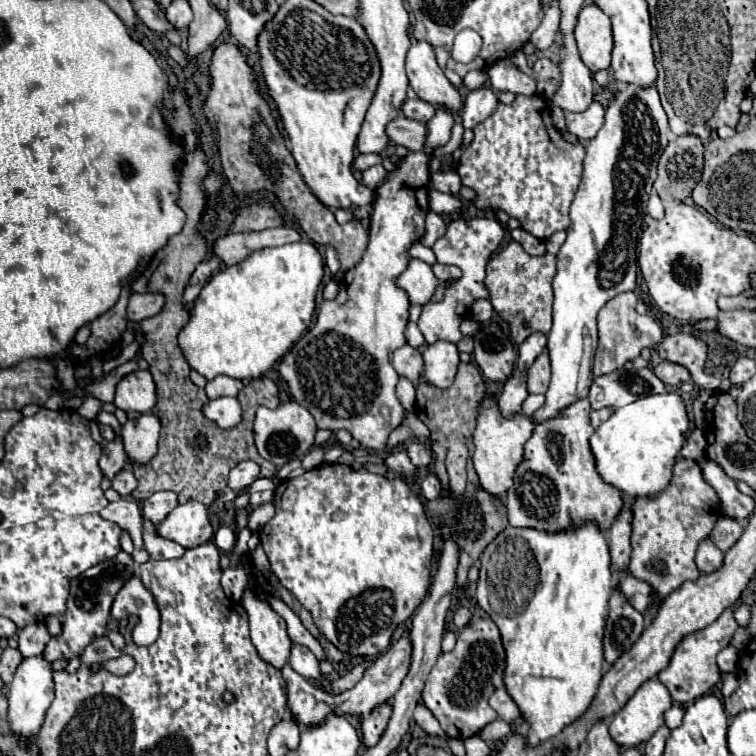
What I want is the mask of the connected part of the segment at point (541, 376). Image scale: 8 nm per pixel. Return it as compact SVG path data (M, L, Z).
M548 353L536 357L532 367L528 369L528 393L546 393L550 383L550 359Z

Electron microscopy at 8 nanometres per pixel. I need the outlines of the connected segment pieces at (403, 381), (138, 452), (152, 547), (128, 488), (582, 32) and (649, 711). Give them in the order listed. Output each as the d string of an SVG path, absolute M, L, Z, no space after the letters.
M400 377L398 385L396 385L396 395L406 411L414 409L414 385L406 377Z
M142 413L134 421L126 421L122 425L122 439L128 453L128 459L146 463L156 453L158 433L160 433L160 419L154 413Z
M142 519L142 539L144 549L150 553L152 559L178 559L184 553L184 549L178 543L160 537L156 533L156 525L148 519Z
M124 467L120 473L116 473L116 477L112 479L112 487L120 495L130 495L136 489L136 477L132 475L132 469Z
M592 3L580 9L574 35L580 57L592 73L610 67L612 27L610 27L610 17L604 15L598 9L598 5Z
M654 677L648 679L630 699L628 703L610 719L610 735L622 747L638 747L640 743L648 741L658 727L664 725L664 711L670 709L672 699L668 689Z

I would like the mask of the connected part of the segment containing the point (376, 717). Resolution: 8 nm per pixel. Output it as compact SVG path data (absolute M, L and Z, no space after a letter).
M386 701L382 705L378 705L374 711L370 711L364 721L362 721L362 733L364 733L364 743L366 747L374 747L378 743L378 739L382 737L382 733L386 731L388 719L392 713L392 703Z

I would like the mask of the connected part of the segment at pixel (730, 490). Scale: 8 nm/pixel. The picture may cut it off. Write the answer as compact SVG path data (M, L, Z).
M704 455L698 459L698 463L704 479L714 487L724 515L734 519L748 519L754 513L754 499L748 495L742 495L736 489L736 483L730 477L726 477L726 473L718 469L718 465L714 465L712 461L706 461Z

